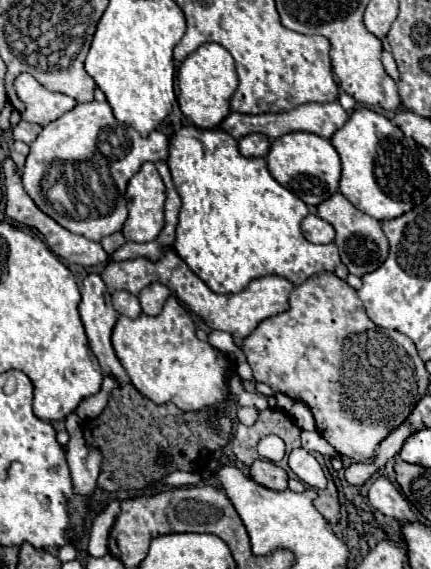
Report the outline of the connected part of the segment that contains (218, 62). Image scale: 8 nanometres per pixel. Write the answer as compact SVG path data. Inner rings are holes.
M202 44L178 70L178 104L198 128L216 128L230 114L230 98L238 88L238 76L232 54L220 44Z

